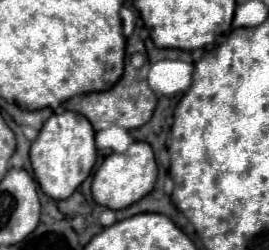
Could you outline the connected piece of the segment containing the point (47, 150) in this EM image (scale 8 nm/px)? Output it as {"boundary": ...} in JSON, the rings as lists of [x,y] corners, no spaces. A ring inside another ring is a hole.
{"boundary":[[[69,110],[61,114],[53,114],[39,130],[37,140],[31,144],[31,164],[35,178],[41,190],[53,200],[69,198],[75,192],[75,188],[89,176],[95,158],[97,158],[97,148],[95,148],[93,126],[85,116]]]}

